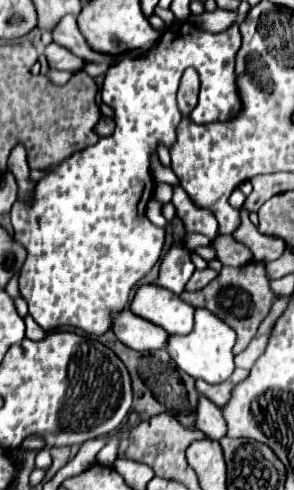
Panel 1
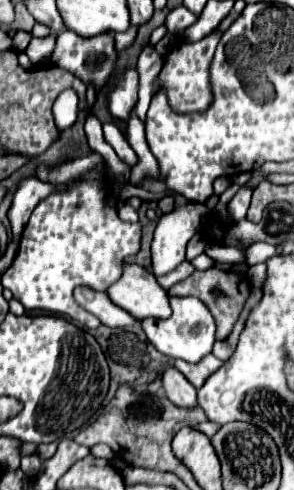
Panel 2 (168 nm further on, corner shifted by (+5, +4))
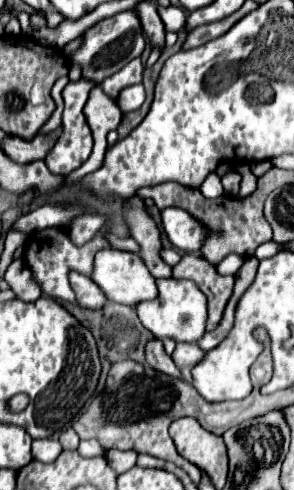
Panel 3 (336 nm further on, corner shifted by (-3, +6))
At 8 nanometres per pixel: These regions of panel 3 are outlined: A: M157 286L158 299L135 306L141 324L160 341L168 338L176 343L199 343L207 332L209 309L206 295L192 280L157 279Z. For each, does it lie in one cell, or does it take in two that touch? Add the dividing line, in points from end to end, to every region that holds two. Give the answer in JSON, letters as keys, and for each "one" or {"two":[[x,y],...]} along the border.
{"A":"one"}

